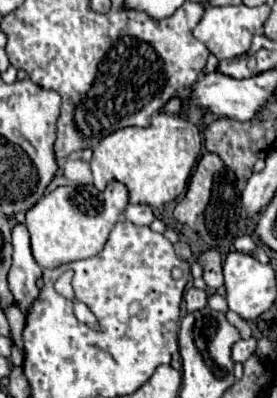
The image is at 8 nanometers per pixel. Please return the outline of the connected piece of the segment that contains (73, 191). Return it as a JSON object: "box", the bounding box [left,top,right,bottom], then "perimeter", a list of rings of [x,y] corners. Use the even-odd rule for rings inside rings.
{"box":[26,150,128,268],"perimeter":[[[82,150],[72,152],[66,158],[58,160],[57,163],[58,169],[49,184],[57,185],[56,188],[53,191],[50,191],[51,189],[46,191],[44,198],[40,198],[40,202],[32,210],[26,212],[26,226],[32,238],[32,254],[42,268],[58,268],[68,262],[96,256],[104,248],[110,230],[122,218],[124,208],[128,206],[128,190],[122,182],[110,182],[104,192],[96,190],[94,186],[87,186],[93,185],[93,176],[89,176],[90,166],[82,159]]]}

